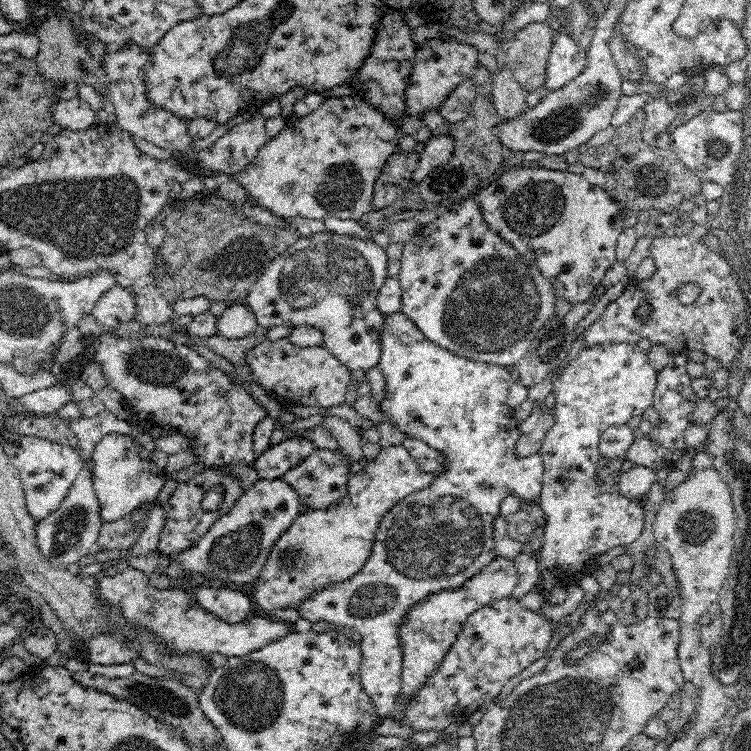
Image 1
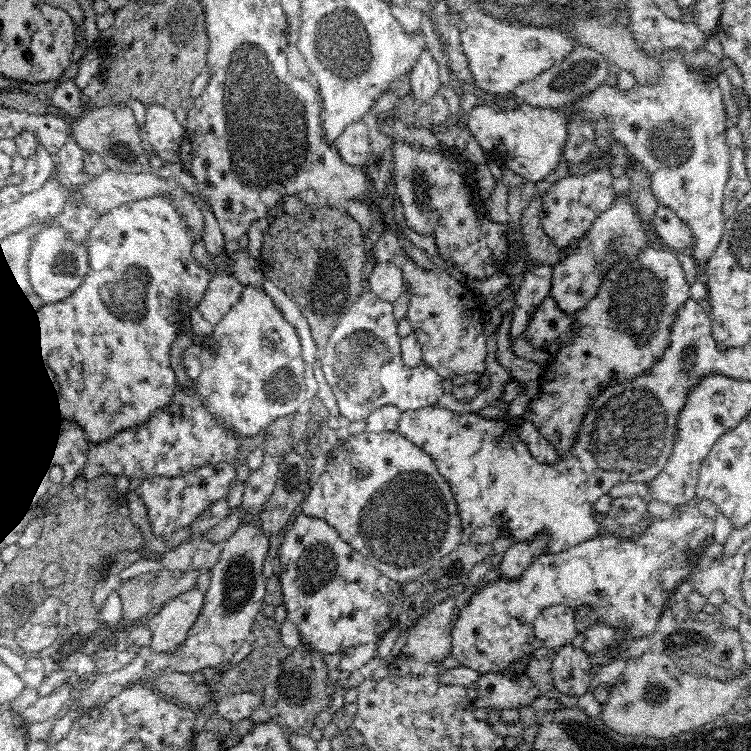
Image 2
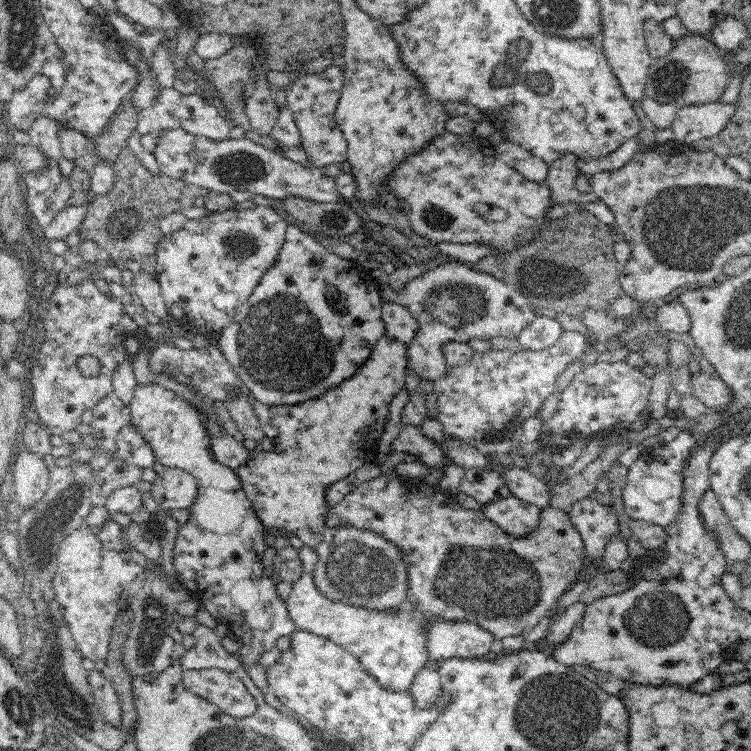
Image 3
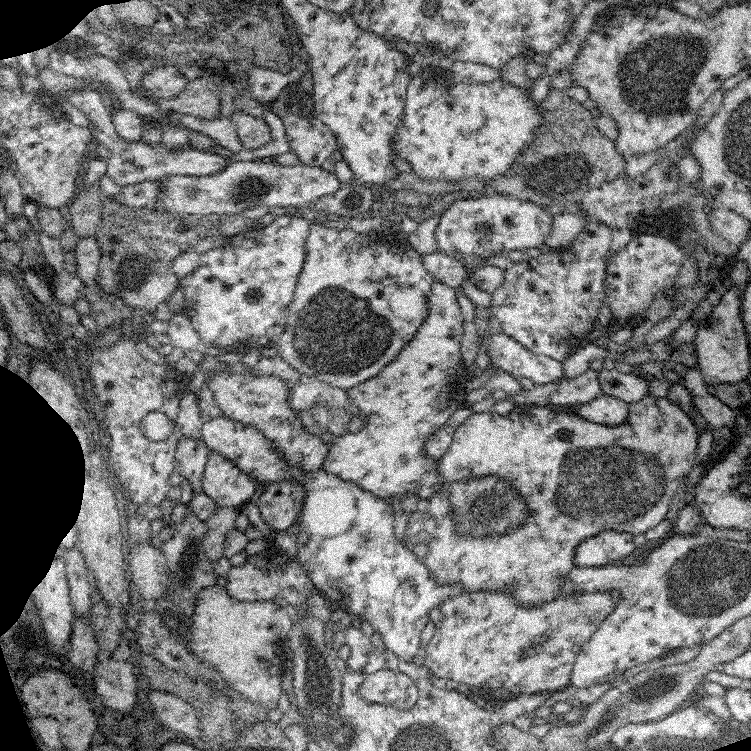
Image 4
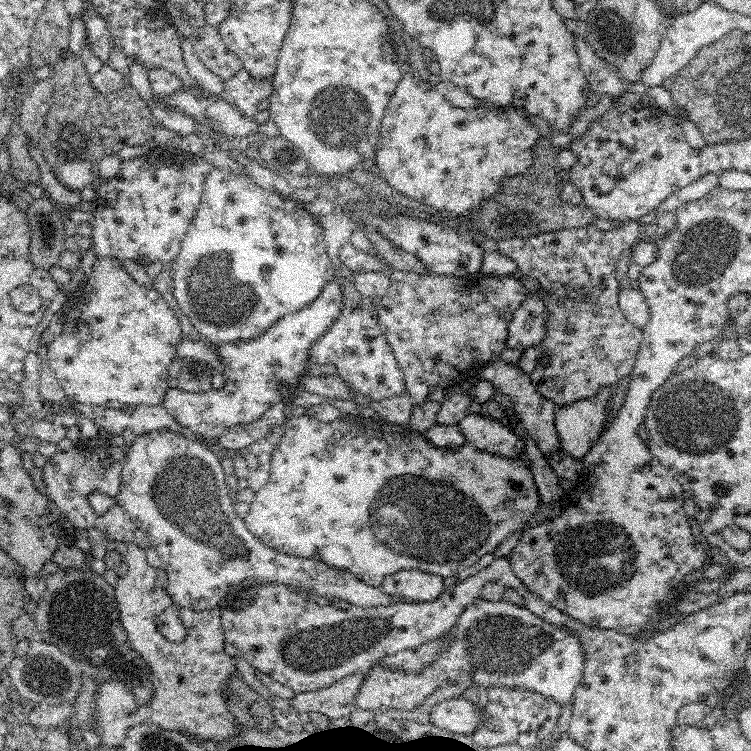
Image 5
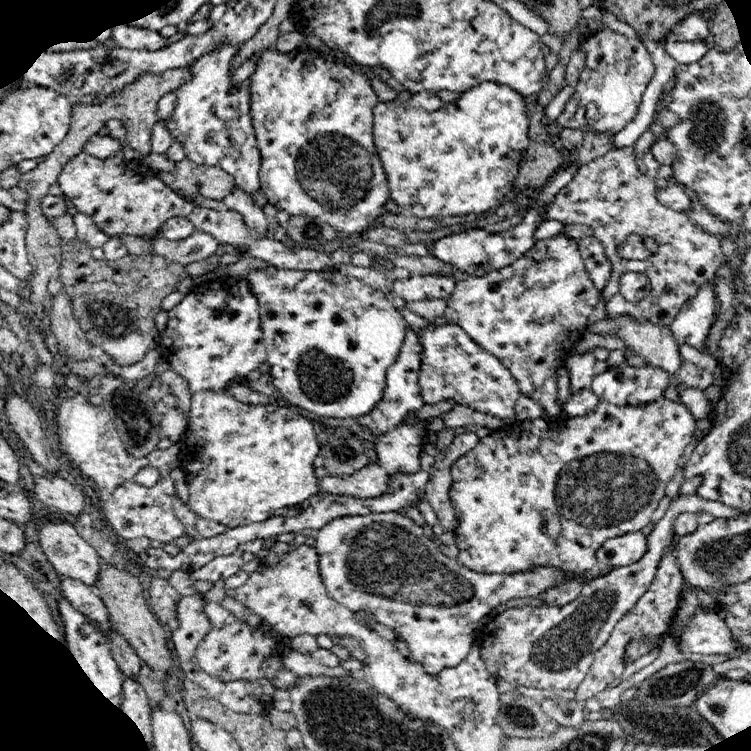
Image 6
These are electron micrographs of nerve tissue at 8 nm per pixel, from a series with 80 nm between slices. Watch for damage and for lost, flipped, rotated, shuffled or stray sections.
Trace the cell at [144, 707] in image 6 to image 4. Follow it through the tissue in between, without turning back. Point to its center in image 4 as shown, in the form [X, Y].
[85, 654]

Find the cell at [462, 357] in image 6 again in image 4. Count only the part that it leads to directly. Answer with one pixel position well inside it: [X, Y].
[510, 355]

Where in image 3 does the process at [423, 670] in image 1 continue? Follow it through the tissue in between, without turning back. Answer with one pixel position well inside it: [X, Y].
[461, 567]

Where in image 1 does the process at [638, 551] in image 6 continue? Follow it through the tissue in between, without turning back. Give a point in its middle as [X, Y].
[440, 537]

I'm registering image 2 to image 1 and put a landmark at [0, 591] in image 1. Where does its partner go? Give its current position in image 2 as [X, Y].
[635, 3]

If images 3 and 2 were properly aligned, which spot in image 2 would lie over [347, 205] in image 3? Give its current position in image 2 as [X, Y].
[278, 462]

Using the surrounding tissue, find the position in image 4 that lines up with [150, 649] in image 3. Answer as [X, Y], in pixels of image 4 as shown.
[320, 677]

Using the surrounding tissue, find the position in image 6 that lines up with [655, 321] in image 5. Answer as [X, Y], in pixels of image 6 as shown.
[708, 204]

